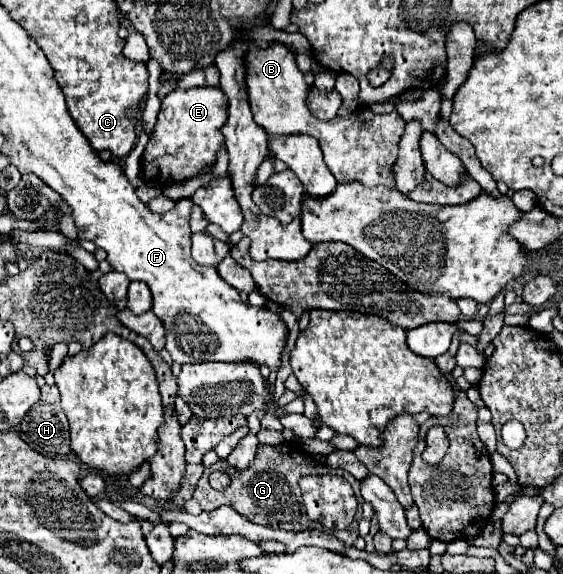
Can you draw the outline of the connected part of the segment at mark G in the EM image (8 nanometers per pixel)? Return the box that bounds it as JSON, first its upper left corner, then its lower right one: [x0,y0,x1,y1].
[193,443,335,531]

